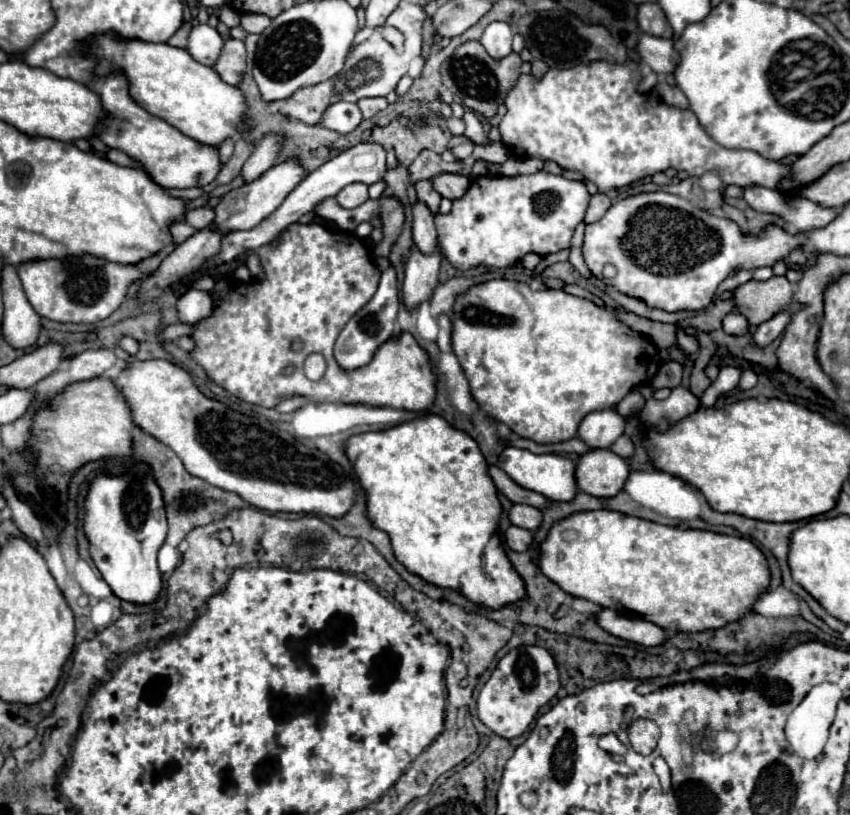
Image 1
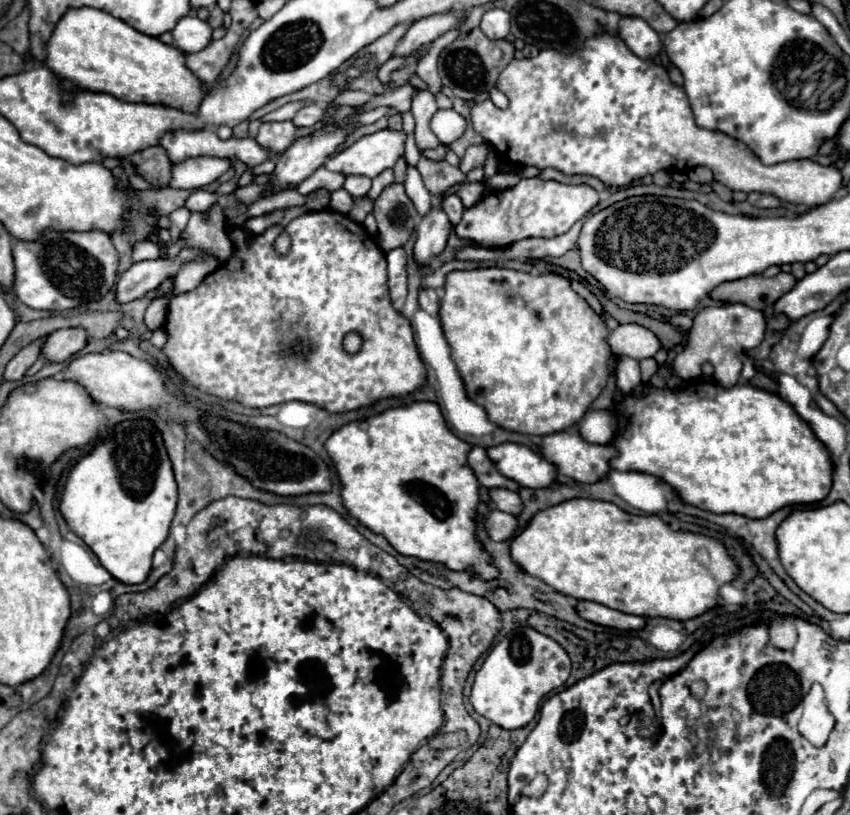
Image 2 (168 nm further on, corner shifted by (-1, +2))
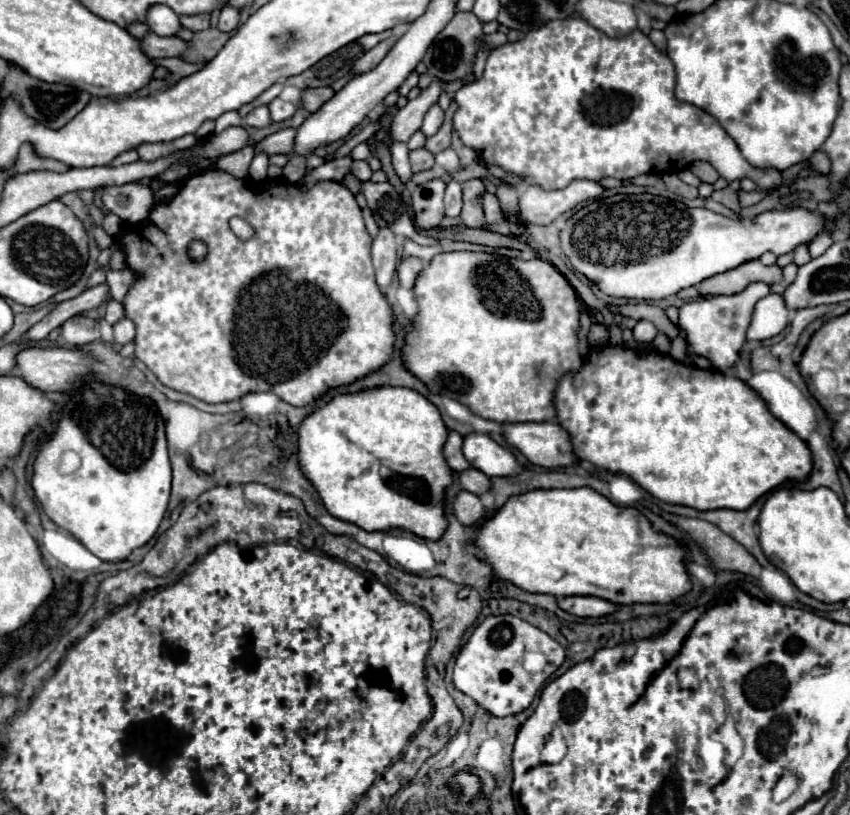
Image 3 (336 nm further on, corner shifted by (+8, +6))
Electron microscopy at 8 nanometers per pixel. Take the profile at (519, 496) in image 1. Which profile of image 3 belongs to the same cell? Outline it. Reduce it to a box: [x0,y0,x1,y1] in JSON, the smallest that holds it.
[444,430,470,472]

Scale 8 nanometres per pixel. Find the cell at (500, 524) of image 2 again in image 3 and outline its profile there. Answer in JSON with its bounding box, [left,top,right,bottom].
[452,490,486,526]

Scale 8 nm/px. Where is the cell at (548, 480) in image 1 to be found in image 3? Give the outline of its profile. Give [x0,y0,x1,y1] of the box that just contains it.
[462,434,522,476]

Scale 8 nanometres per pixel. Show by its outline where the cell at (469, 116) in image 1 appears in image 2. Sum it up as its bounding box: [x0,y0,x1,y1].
[431,110,469,146]

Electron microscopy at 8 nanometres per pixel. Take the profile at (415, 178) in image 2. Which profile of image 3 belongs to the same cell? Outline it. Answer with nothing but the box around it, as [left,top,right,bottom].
[390,142,412,184]

